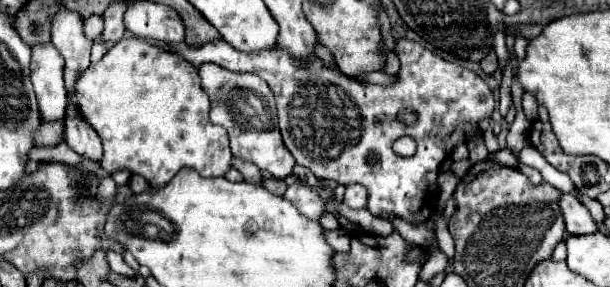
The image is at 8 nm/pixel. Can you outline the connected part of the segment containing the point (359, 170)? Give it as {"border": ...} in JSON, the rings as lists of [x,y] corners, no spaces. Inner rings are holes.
{"border":[[[223,39],[205,43],[199,49],[191,49],[185,43],[175,43],[173,47],[183,59],[195,65],[217,63],[229,71],[259,75],[275,95],[283,143],[297,165],[311,169],[319,179],[329,179],[339,185],[363,185],[369,191],[367,209],[373,215],[395,213],[409,223],[423,223],[431,217],[443,159],[449,157],[459,143],[475,141],[479,133],[477,123],[493,113],[493,93],[479,75],[441,59],[409,39],[397,41],[395,53],[401,61],[401,69],[397,83],[391,87],[349,79],[327,67],[317,55],[309,55],[307,63],[301,65],[299,59],[283,49],[249,55],[235,51]],[[405,109],[417,115],[413,125],[397,121],[397,115]],[[403,135],[411,135],[417,141],[417,153],[409,159],[395,155],[391,149],[393,141]],[[333,151],[343,153],[333,159]]]}

